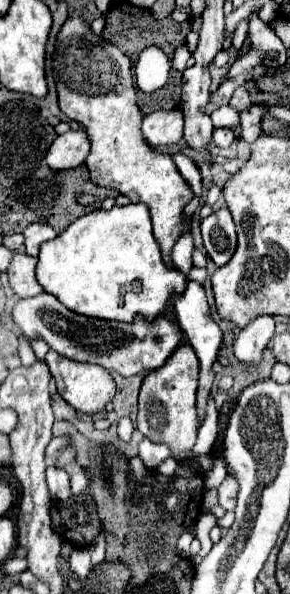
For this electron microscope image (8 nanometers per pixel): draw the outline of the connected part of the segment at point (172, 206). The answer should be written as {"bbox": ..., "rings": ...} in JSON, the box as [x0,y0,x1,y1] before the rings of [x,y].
{"bbox":[52,16,194,268],"rings":[[[78,16],[68,18],[62,26],[52,60],[60,110],[68,118],[80,122],[92,142],[92,150],[86,158],[90,180],[96,186],[118,190],[134,204],[142,202],[150,208],[162,260],[166,266],[174,268],[170,252],[176,240],[190,230],[184,206],[194,198],[194,194],[188,182],[180,176],[172,156],[154,150],[140,132],[142,114],[136,104],[130,60],[102,36],[92,34]]]}

